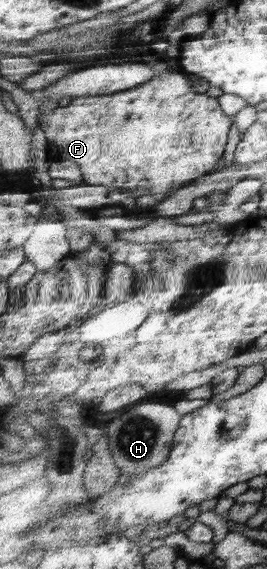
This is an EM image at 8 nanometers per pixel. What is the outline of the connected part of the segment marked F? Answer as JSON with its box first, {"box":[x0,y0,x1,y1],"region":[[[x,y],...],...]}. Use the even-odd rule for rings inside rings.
{"box":[38,68,234,198],"region":[[[164,68],[141,86],[103,97],[75,97],[67,107],[57,107],[52,113],[38,117],[38,125],[46,134],[49,161],[55,163],[55,167],[49,169],[53,179],[77,179],[79,184],[91,182],[95,186],[119,187],[136,198],[181,190],[213,172],[226,153],[234,121],[225,115],[217,97],[213,99],[193,91],[182,70],[169,72]]]}

